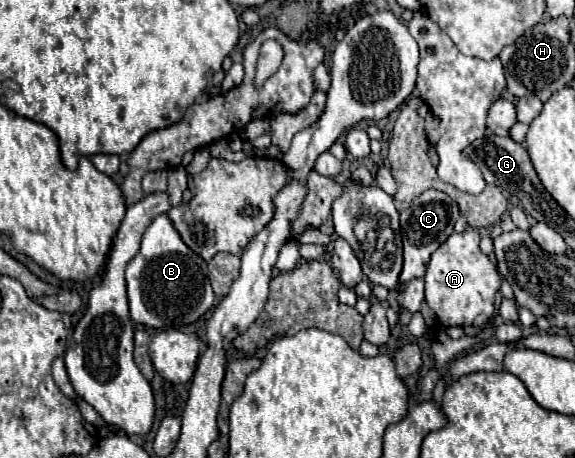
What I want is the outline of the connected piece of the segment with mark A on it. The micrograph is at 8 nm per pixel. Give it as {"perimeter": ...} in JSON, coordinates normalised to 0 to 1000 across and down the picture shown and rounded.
{"perimeter":[[[812,496],[805,509],[781,513],[777,526],[750,557],[739,596],[739,657],[757,679],[770,714],[837,714],[861,688],[861,644],[868,622],[871,605],[861,574],[833,544],[833,504]]]}

